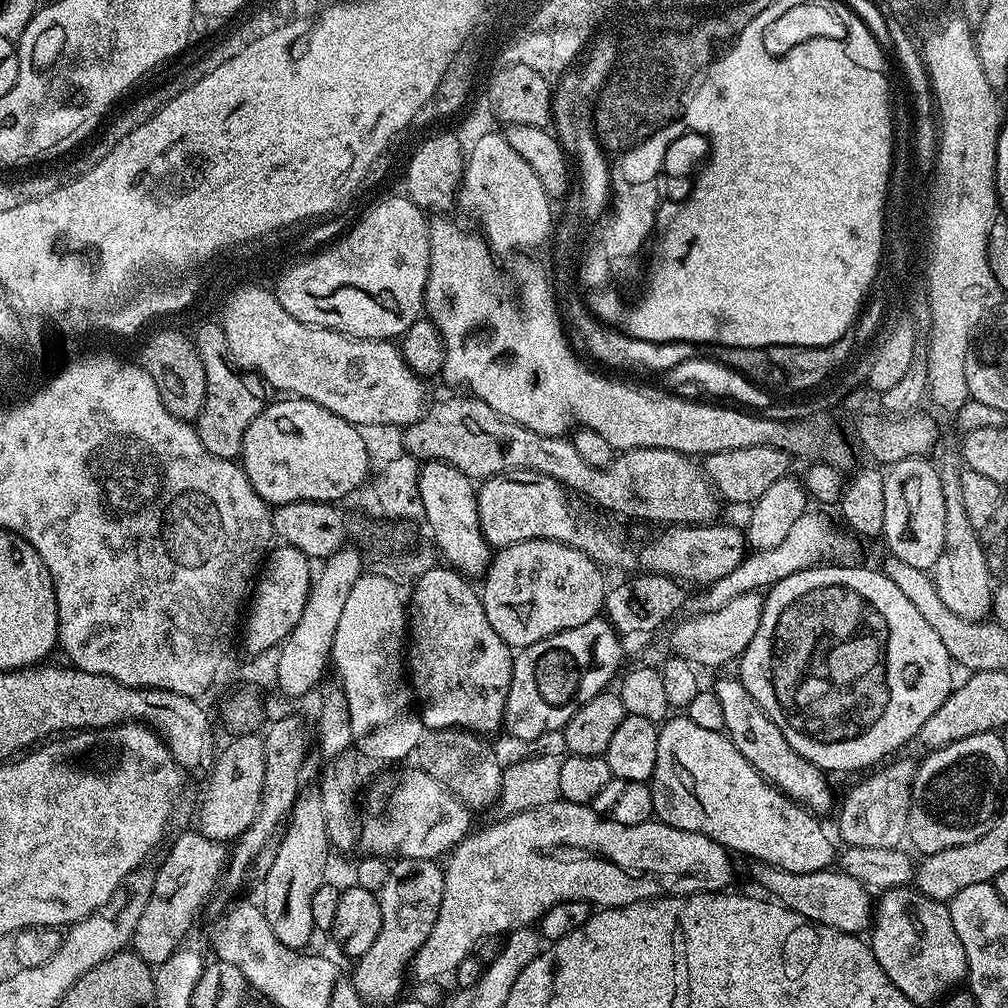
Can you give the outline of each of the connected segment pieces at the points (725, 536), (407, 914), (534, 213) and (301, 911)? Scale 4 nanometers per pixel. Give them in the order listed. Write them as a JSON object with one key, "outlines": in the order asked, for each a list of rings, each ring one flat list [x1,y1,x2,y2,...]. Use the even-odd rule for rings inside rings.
{"outlines":[[[713,522,699,526,668,526,640,552,640,568,657,572,685,585,707,586,730,574,746,555,745,533,732,524],[745,548,745,549,744,549]],[[400,858,392,864,392,874,379,892,382,910,382,930,374,938,374,946,355,961,356,969,350,972,354,990,369,1005,395,1005,404,988,404,972,409,971,416,951,430,938,438,910,442,906,444,870,436,860,409,860]],[[488,132,473,142,467,149,464,161,464,173,458,189,458,204,461,204,478,223,481,224,482,235,493,253,516,252,519,248,540,248,553,239,554,219,552,220,553,201,542,190,542,182,530,164,510,146,507,135]],[[316,782,301,783,284,836,280,839,278,854,274,854,274,862,270,862,270,870,262,878,262,909,275,938,285,948,304,950,309,947,307,944,316,928,310,902,318,886,326,882,324,871,328,868,328,852,330,845,326,838,326,814,322,814,320,785]]]}

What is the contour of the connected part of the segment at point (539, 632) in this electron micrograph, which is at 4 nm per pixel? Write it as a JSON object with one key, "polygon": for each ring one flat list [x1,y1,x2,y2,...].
{"polygon":[[527,540,506,546,493,555,488,571,482,577,484,588,480,600,486,610,486,622,494,626,494,634,513,650,542,642,542,638,550,638,574,626,582,626,601,615,606,595,604,572,605,569,595,564,585,552,557,540]]}

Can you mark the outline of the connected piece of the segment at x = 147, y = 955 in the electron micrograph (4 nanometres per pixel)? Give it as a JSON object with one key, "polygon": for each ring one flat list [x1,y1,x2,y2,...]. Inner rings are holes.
{"polygon":[[199,830,184,832,172,844,164,856,160,868,155,869,154,890,142,918,138,918,136,933,132,936,131,947,147,964,159,966,175,952,179,952,196,915,212,896,216,883,226,872,226,848,221,841,206,838]]}

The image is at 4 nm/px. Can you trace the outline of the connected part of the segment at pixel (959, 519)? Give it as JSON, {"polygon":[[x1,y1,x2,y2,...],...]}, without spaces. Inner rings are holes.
{"polygon":[[943,465,940,468,942,494,946,498,946,542,942,542,942,554,938,558,936,567,931,569,930,575,942,602,958,618,984,622,989,619,992,610,992,593,994,591,994,576,988,571,986,554,984,553,980,532,970,526,970,518,962,503,961,469,954,465]]}

